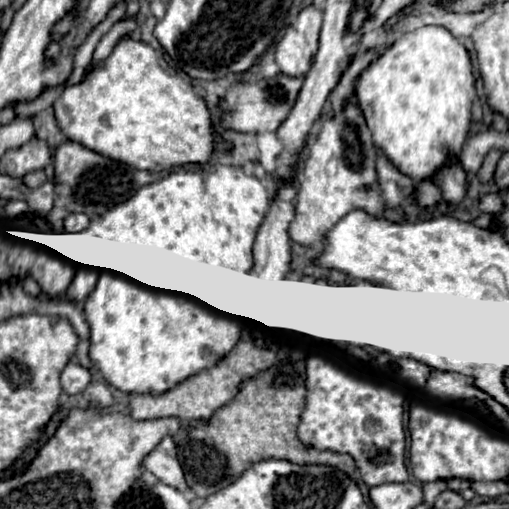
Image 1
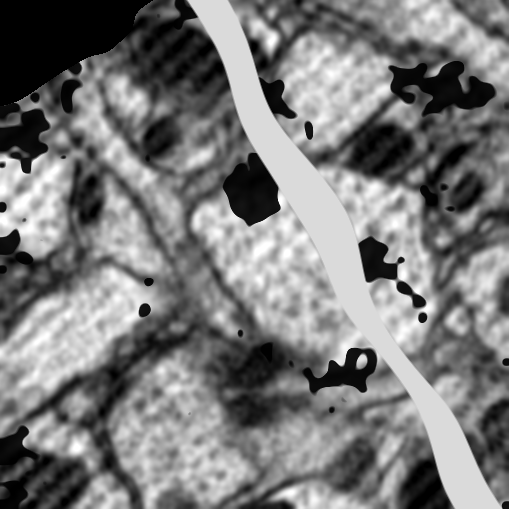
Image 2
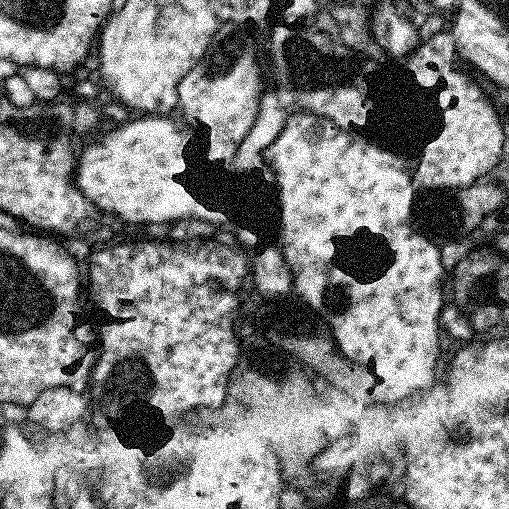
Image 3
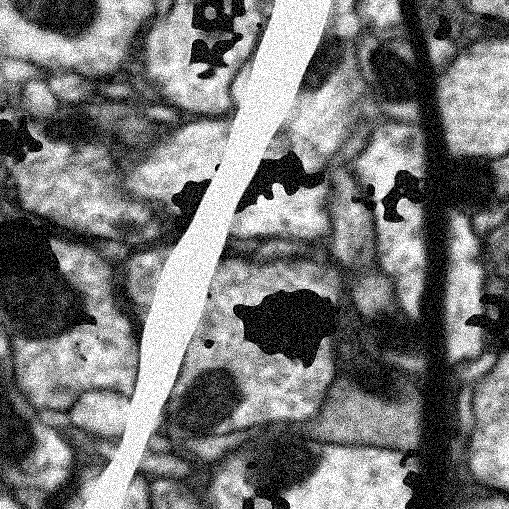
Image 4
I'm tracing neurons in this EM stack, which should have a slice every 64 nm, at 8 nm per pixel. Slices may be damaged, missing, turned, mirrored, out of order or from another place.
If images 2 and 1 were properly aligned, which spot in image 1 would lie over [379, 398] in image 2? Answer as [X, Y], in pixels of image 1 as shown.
[157, 412]

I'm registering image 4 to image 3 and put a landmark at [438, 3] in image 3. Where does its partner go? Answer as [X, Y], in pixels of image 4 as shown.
[475, 11]

